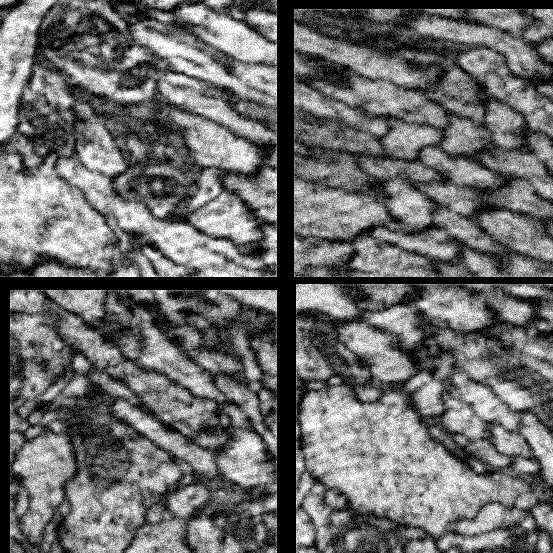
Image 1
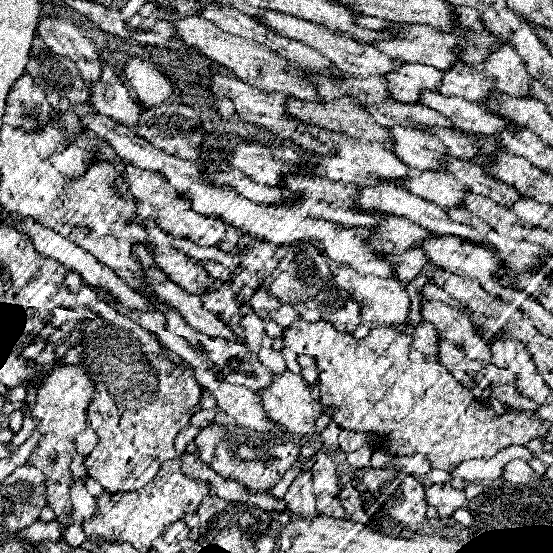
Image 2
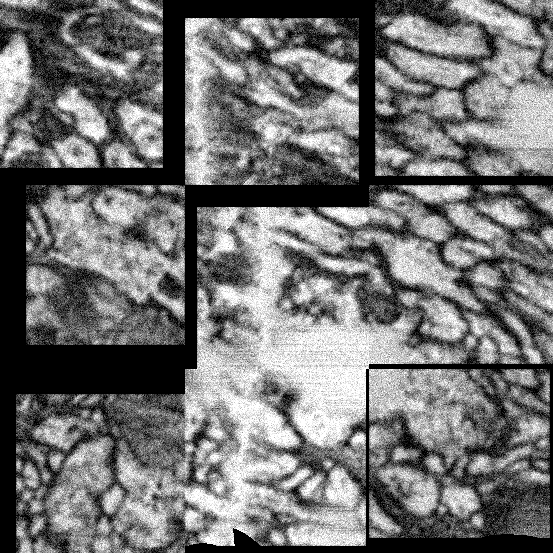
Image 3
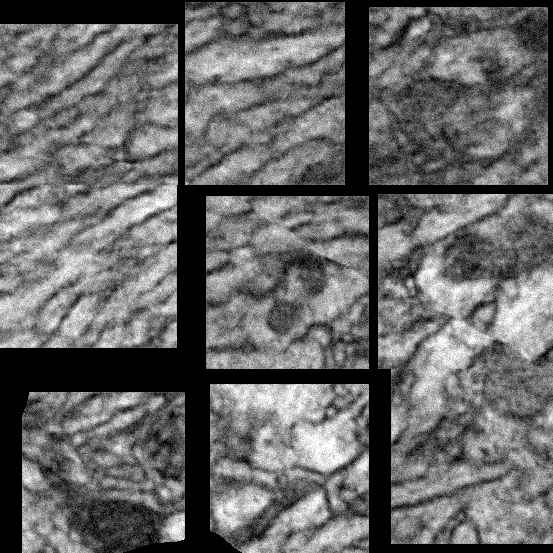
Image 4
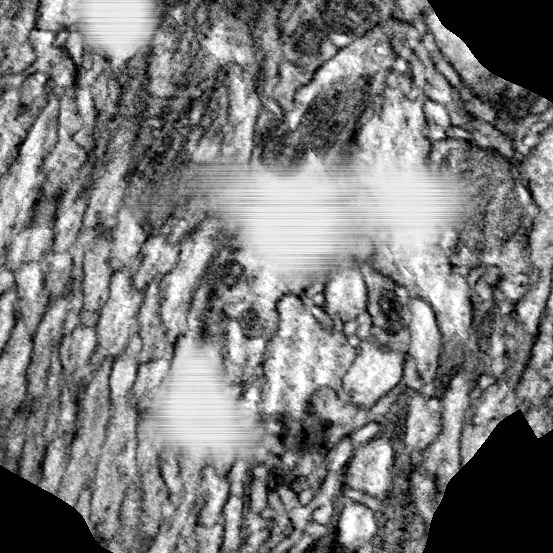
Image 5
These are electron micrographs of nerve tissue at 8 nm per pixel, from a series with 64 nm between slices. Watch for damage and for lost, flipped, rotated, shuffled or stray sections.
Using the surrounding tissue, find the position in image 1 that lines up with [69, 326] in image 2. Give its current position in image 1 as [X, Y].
[40, 397]

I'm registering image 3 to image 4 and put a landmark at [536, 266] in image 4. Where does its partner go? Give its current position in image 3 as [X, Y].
[153, 255]

